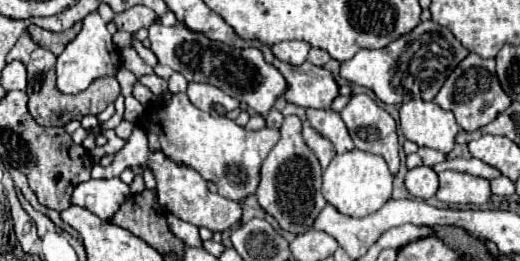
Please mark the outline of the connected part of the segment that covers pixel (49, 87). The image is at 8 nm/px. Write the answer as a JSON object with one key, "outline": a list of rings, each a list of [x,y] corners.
{"outline":[[[37,46],[31,54],[29,64],[27,64],[29,84],[27,84],[25,92],[29,96],[29,112],[35,116],[35,120],[41,126],[65,126],[67,122],[83,118],[87,114],[99,114],[111,102],[115,102],[115,98],[119,96],[119,82],[115,78],[99,78],[79,96],[67,96],[67,94],[59,92],[57,84],[55,84],[55,60],[57,60],[55,54]]]}

